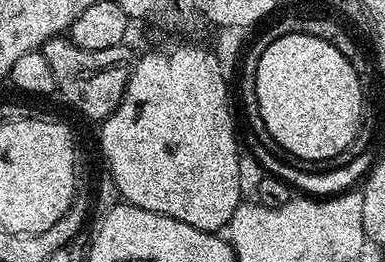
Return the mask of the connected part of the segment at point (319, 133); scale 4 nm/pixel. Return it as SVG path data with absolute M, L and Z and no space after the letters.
M286 33L269 47L257 63L256 93L260 104L260 115L265 127L273 139L285 147L285 151L300 156L301 159L321 160L335 156L353 143L353 137L364 124L363 118L363 85L364 82L353 71L349 59L337 51L325 39L313 35Z

